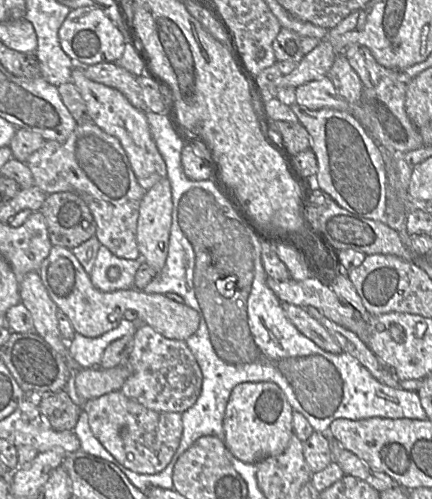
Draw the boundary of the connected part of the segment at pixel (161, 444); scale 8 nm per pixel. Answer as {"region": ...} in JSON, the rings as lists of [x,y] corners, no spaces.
{"region":[[[112,391],[85,402],[82,411],[88,415],[93,435],[103,447],[124,467],[139,474],[156,474],[165,469],[174,456],[182,436],[182,413],[157,412],[146,408],[121,391]]]}

